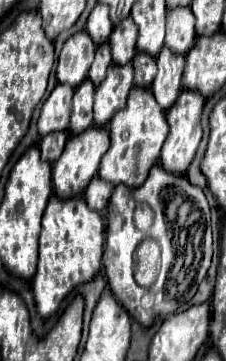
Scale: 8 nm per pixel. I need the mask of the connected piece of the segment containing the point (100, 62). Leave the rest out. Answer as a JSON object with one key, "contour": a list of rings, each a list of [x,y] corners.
{"contour":[[[100,44],[98,50],[96,50],[96,58],[94,58],[92,66],[90,66],[90,74],[88,74],[88,78],[94,82],[94,86],[100,86],[102,78],[106,76],[108,66],[112,66],[110,46],[108,44]]]}

